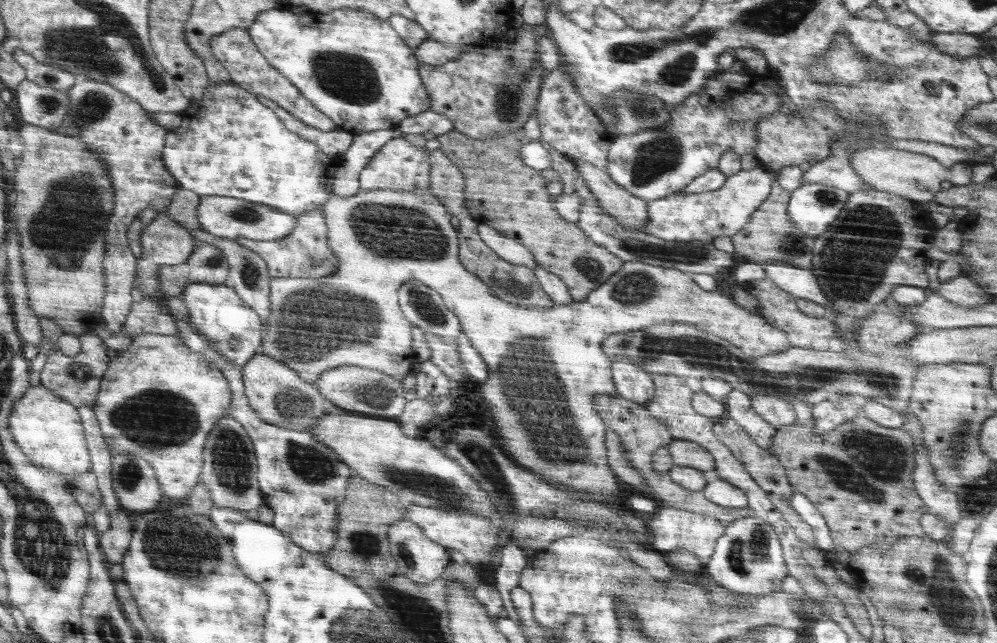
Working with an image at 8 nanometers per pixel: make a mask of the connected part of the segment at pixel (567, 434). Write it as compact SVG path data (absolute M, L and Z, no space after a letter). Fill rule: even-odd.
M430 188L426 191L360 190L352 197L330 196L322 212L329 227L330 250L338 260L339 269L320 280L302 277L270 279L270 310L267 325L264 325L267 334L261 340L260 350L244 365L245 395L263 421L282 428L306 431L319 418L334 412L335 405L321 396L313 382L336 367L352 365L372 369L402 382L410 374L414 362L410 348L413 336L410 336L406 316L402 316L403 309L397 294L407 280L418 280L441 293L444 303L460 321L462 332L484 357L489 367L489 378L479 382L478 386L482 386L480 392L492 412L494 424L498 426L500 442L508 458L512 456L510 459L523 469L530 470L556 488L568 489L568 492L575 490L580 498L609 504L620 498L620 484L608 463L608 430L596 412L594 398L621 397L613 381L612 364L602 349L602 343L610 335L641 331L658 323L688 323L721 336L752 358L784 352L791 347L787 332L771 325L763 316L748 312L720 289L702 290L690 276L678 269L639 261L624 262L620 271L584 300L573 300L567 305L554 303L547 309L510 304L510 301L494 296L481 277L461 264L461 258L458 258L459 236L450 224L451 214L446 209L444 201ZM518 360L522 360L520 366L534 364L536 368L548 370L550 376L546 372L522 372L522 376L538 376L542 380L520 380L518 372L514 372L518 368Z

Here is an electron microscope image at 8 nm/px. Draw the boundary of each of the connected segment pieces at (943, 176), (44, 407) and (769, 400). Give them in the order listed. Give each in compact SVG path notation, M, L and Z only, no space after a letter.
M868 148L852 156L849 164L870 189L902 196L920 204L933 201L934 196L941 190L941 184L946 181L953 186L967 186L972 183L972 167L969 165L958 163L946 168L937 158L902 150Z
M43 384L30 387L25 398L14 407L12 430L18 436L18 444L34 456L34 464L42 464L46 470L56 470L72 482L82 474L91 471L92 457L89 455L86 442L85 421L81 415L81 408L61 399L52 389Z
M749 396L754 411L764 420L780 429L797 421L793 405L775 396Z

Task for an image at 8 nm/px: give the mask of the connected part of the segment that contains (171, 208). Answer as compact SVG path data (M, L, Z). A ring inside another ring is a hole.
M179 186L164 213L168 213L178 224L185 225L189 230L200 230L201 224L197 213L199 204L198 194Z

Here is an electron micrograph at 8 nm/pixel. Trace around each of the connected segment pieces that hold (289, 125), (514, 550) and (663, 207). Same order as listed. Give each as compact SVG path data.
M257 95L257 99L267 107L270 106L277 113L286 129L297 133L300 137L304 137L309 142L312 142L312 144L316 144L324 156L331 156L332 158L342 156L353 142L355 134L350 131L335 129L330 132L322 132L318 128L312 128L312 126L297 120L285 108L272 103L269 98Z
M512 540L502 548L501 552L501 563L499 567L493 569L490 578L493 580L492 585L501 595L504 615L520 626L518 613L510 600L510 591L520 584L520 574L527 567L528 558L526 552L515 545Z
M759 165L750 170L741 169L738 174L727 178L726 183L717 190L697 194L682 192L648 203L649 223L641 233L667 241L688 242L696 240L704 244L713 243L720 236L733 237L752 218L752 214L764 203L772 192L777 173Z

